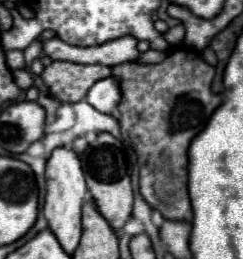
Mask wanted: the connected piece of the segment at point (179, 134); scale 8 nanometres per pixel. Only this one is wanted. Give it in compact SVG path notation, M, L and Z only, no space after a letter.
M176 49L156 65L142 65L138 61L114 65L112 75L120 81L120 127L138 155L140 193L144 201L160 211L164 219L190 223L192 207L186 187L186 151L220 105L220 97L210 91L214 67L192 51Z

